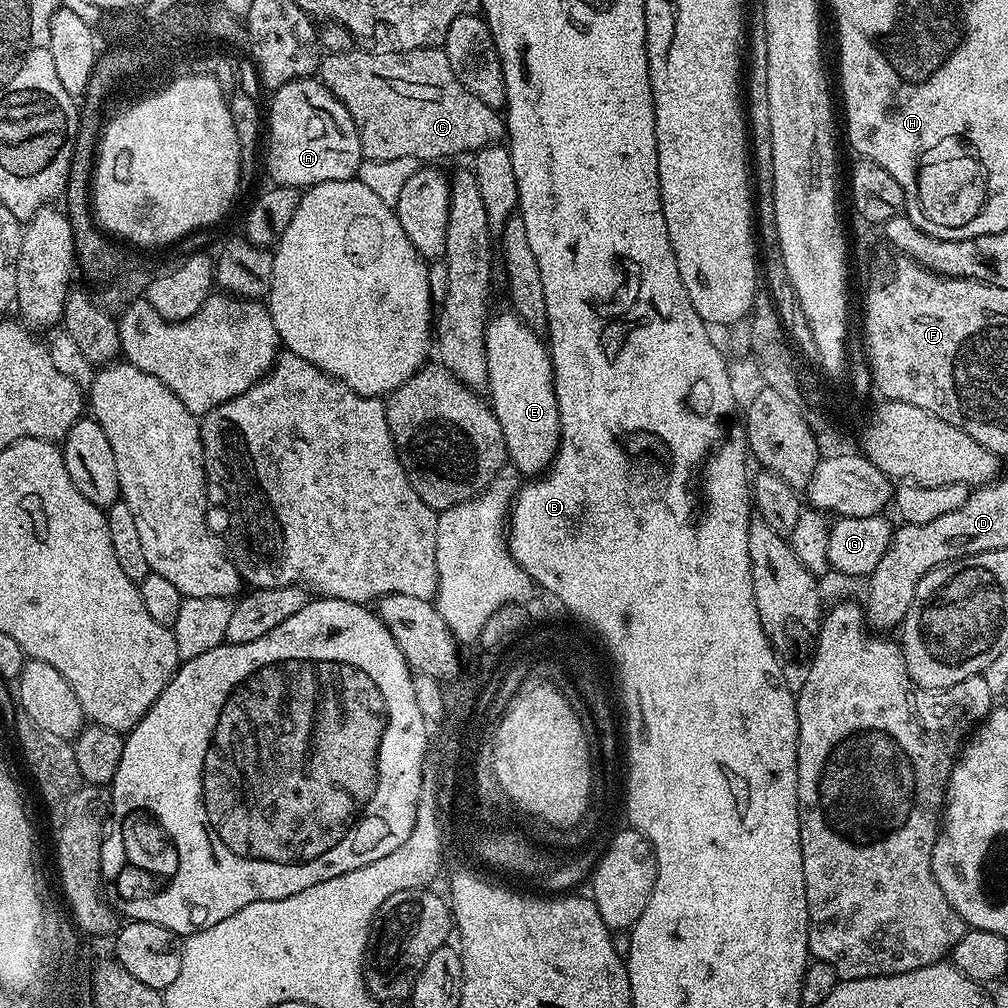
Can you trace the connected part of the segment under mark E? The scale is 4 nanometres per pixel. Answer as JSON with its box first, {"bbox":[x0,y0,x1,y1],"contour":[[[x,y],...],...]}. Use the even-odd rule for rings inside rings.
{"bbox":[484,310,560,478],"contour":[[[512,310],[500,312],[491,317],[488,321],[488,329],[484,331],[484,341],[486,342],[486,366],[488,367],[488,386],[487,395],[490,397],[492,412],[498,418],[498,426],[502,426],[502,438],[506,438],[506,450],[511,467],[515,469],[521,477],[535,478],[548,471],[552,460],[556,456],[556,451],[560,445],[560,419],[558,418],[558,398],[554,390],[554,374],[552,373],[552,353],[545,341],[542,339],[541,333],[536,332],[528,327],[525,320],[521,320],[519,316]]]}

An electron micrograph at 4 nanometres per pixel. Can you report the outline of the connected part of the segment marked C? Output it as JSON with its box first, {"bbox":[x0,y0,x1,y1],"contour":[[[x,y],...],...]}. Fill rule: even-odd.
{"bbox":[318,46,506,162],"contour":[[[440,46],[409,52],[328,52],[320,61],[318,79],[350,110],[365,160],[418,158],[421,162],[440,162],[436,160],[459,152],[475,154],[486,146],[501,143],[506,136],[505,117],[462,86]]]}

